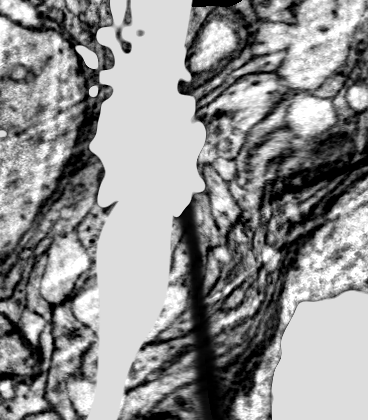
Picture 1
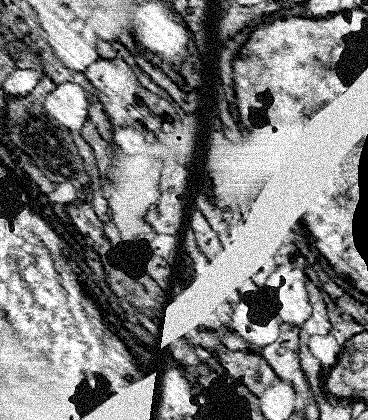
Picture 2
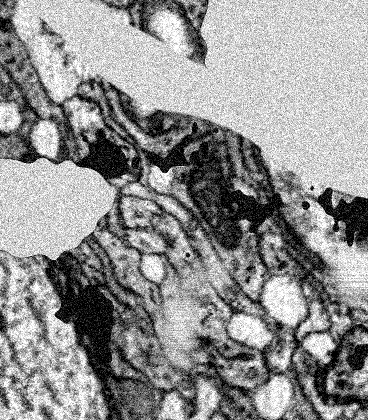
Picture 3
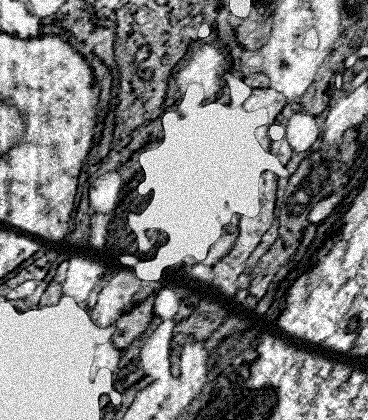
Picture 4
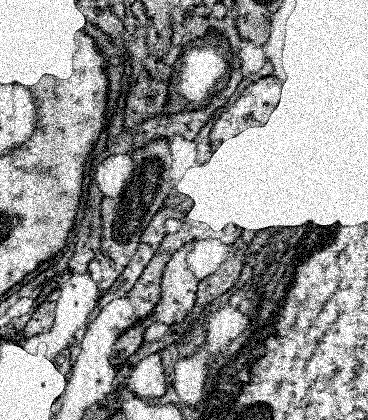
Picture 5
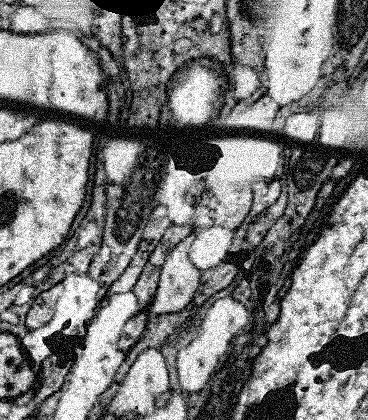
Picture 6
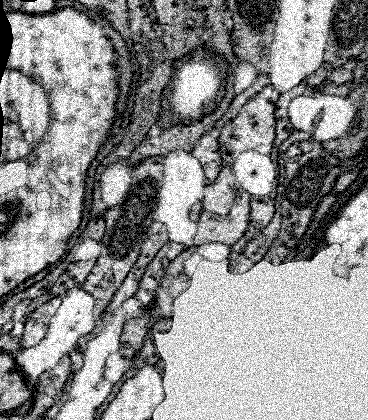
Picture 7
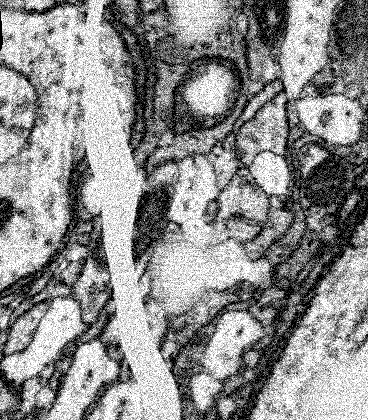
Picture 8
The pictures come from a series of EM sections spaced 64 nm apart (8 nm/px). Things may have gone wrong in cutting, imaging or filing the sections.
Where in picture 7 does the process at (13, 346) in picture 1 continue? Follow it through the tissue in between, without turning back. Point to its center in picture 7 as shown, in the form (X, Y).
(0, 382)

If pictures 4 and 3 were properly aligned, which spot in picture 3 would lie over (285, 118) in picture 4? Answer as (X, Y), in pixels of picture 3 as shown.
(61, 127)

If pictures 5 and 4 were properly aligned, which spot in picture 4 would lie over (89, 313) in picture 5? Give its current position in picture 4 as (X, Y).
(99, 287)

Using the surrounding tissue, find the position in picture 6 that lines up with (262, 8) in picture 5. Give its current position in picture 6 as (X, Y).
(259, 20)

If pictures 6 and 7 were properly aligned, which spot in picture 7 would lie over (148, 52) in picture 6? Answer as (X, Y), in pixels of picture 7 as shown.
(152, 34)

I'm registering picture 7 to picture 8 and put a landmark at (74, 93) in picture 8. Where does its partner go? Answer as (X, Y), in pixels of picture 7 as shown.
(86, 91)

